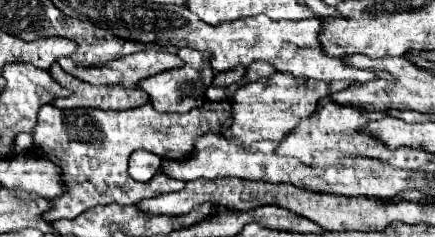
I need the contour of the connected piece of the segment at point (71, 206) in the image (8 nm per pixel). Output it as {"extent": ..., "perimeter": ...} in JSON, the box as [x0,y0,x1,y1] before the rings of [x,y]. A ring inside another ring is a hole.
{"extent":[34,103,230,219],"perimeter":[[[150,103],[130,111],[60,111],[52,105],[42,105],[38,111],[38,123],[34,127],[34,153],[50,159],[62,169],[60,181],[64,185],[64,195],[50,199],[50,211],[46,213],[46,219],[74,219],[82,211],[88,211],[96,205],[134,205],[138,203],[138,199],[148,199],[150,195],[182,189],[182,181],[174,181],[164,173],[157,173],[148,183],[130,179],[130,153],[136,149],[146,149],[160,155],[162,159],[186,159],[186,155],[190,155],[190,151],[194,149],[194,139],[198,135],[212,131],[212,125],[222,129],[226,127],[226,123],[230,123],[230,117],[222,111],[210,109],[210,105],[190,109],[182,115],[158,115],[150,107]]]}

